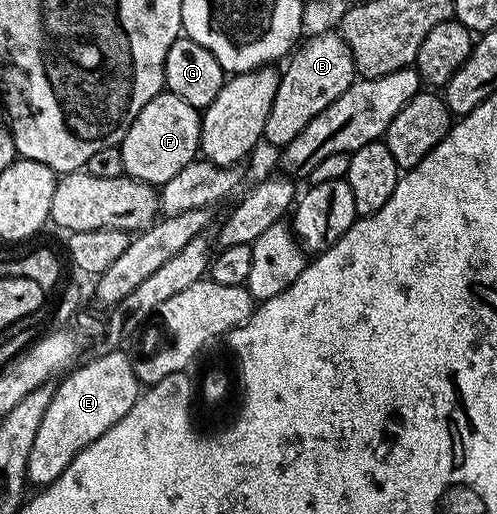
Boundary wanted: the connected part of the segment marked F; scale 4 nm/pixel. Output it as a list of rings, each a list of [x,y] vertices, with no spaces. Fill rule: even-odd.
[[[162,91],[155,99],[151,99],[151,103],[147,103],[147,107],[143,107],[143,111],[139,111],[139,115],[131,123],[119,148],[123,155],[123,167],[128,176],[134,177],[137,181],[146,181],[154,187],[160,187],[166,185],[171,179],[175,179],[175,175],[179,175],[183,167],[187,167],[195,160],[199,153],[200,143],[201,113],[193,109],[191,103],[179,99],[179,95]]]

